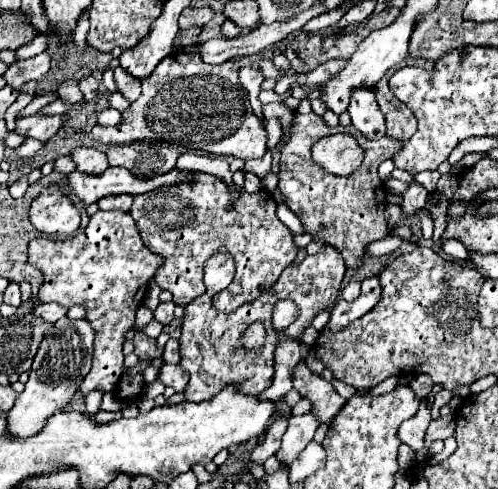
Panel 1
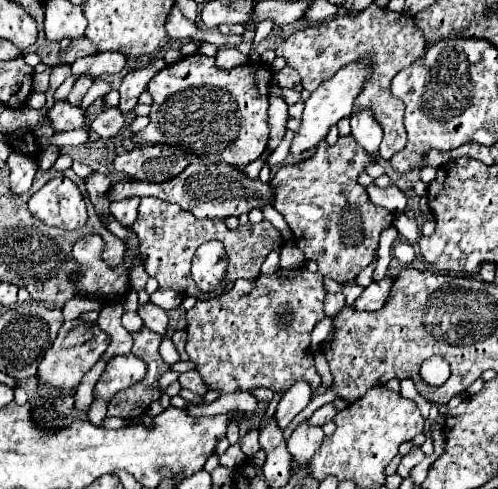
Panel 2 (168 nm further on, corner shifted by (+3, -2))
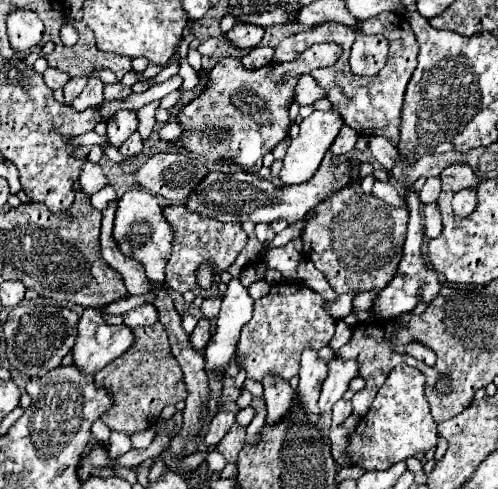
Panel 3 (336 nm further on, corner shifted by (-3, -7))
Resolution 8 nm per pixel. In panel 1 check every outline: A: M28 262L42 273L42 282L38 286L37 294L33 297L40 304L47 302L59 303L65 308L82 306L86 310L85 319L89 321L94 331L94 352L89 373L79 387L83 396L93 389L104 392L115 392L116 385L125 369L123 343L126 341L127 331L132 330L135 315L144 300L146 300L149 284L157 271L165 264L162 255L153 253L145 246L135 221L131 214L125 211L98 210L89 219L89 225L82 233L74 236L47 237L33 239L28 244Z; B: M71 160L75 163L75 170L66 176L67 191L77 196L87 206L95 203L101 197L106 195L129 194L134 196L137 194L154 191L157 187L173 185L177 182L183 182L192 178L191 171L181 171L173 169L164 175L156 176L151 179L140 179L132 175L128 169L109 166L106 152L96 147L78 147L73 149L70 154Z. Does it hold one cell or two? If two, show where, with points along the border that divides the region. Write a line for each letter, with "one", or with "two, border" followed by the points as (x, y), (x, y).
A: one
B: two, border (109, 166), (97, 173), (76, 170)

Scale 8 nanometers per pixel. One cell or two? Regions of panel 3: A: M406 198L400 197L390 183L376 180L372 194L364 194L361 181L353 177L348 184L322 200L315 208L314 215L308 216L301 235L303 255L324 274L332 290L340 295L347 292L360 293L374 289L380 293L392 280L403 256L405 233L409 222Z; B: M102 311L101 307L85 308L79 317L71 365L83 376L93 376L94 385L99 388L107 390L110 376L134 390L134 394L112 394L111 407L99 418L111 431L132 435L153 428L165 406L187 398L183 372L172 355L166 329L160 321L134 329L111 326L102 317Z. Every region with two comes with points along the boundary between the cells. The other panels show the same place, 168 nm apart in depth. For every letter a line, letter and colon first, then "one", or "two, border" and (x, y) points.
A: two, border (371, 194), (383, 200), (389, 206), (405, 207)
B: two, border (132, 329), (130, 346), (122, 354), (112, 359), (92, 375)

